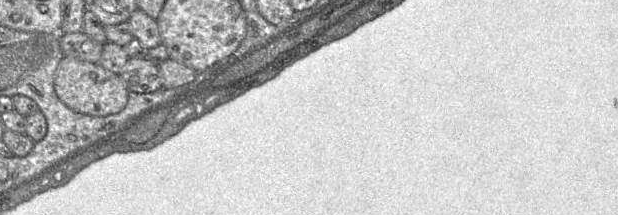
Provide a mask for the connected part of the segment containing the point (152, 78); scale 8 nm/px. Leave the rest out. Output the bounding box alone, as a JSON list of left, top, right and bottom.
[119,58,162,93]

